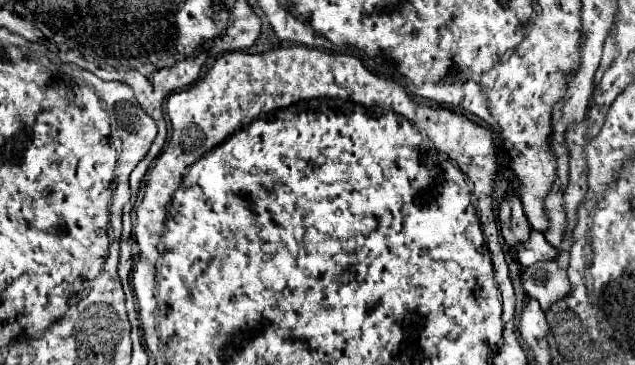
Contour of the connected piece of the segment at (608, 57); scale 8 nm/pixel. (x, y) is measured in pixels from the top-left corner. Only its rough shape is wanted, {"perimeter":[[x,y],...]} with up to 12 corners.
{"perimeter":[[613,32],[607,38],[601,66],[597,68],[595,82],[603,76],[607,66],[615,60]]}

